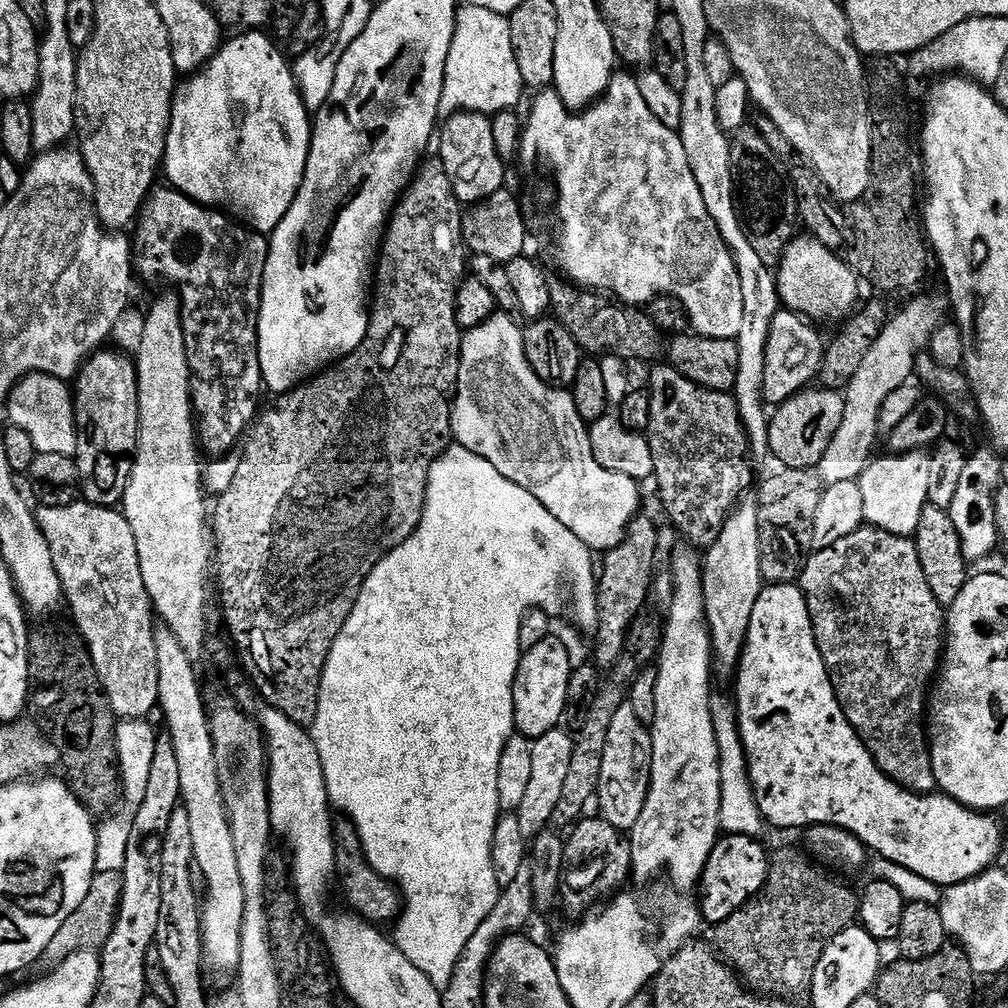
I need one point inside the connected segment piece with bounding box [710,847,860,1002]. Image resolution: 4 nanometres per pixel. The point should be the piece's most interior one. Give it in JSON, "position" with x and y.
{"position":[773,944]}

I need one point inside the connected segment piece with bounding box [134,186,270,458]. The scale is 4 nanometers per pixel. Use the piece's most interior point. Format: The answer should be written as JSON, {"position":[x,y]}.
{"position":[217,264]}

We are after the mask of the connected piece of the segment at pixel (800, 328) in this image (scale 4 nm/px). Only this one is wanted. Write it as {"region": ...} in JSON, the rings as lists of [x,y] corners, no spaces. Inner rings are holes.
{"region":[[[782,310],[774,318],[766,342],[764,366],[764,399],[769,405],[783,404],[796,393],[805,391],[811,380],[817,379],[826,344],[811,327],[815,328],[805,317],[787,310]]]}

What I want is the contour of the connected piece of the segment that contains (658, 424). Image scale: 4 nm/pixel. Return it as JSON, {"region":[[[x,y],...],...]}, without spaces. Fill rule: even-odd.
{"region":[[[671,366],[663,367],[649,374],[646,385],[650,398],[650,422],[646,435],[650,454],[654,454],[654,485],[660,491],[660,500],[664,503],[669,522],[693,544],[693,549],[707,550],[711,544],[718,542],[718,534],[722,534],[728,516],[747,493],[744,492],[748,488],[744,423],[740,420],[735,395],[703,388],[678,374],[678,370]]]}

